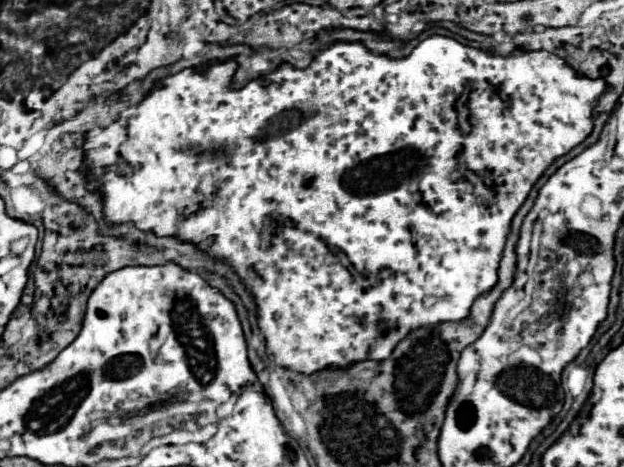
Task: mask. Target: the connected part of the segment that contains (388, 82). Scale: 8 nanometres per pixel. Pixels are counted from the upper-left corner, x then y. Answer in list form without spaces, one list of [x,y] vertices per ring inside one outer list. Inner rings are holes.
[[[430,35],[424,41],[420,41],[410,55],[402,59],[392,59],[388,55],[372,53],[362,41],[356,43],[344,43],[334,41],[326,49],[322,49],[312,63],[306,69],[296,69],[290,61],[282,61],[274,71],[248,81],[242,89],[232,87],[234,73],[238,69],[236,59],[210,59],[202,67],[186,67],[176,75],[168,75],[152,85],[150,91],[142,93],[136,105],[126,105],[116,119],[108,125],[96,125],[84,135],[84,159],[82,169],[86,173],[86,189],[92,193],[100,193],[102,197],[102,213],[108,225],[122,225],[122,223],[134,223],[140,231],[154,233],[156,237],[176,237],[178,241],[188,241],[192,245],[200,245],[202,239],[212,237],[212,247],[206,247],[208,255],[228,263],[246,289],[250,291],[256,309],[258,309],[258,327],[266,339],[266,353],[284,369],[312,375],[318,371],[324,371],[328,367],[334,369],[348,369],[354,363],[360,363],[364,359],[382,361],[388,359],[394,351],[394,347],[408,337],[414,329],[434,329],[440,323],[456,323],[470,317],[470,307],[476,297],[482,293],[492,291],[492,287],[498,283],[498,265],[502,259],[502,251],[506,245],[506,237],[510,233],[512,217],[526,201],[530,189],[538,181],[538,177],[560,157],[572,151],[576,145],[580,145],[590,133],[594,125],[594,107],[598,103],[598,97],[606,89],[606,83],[602,79],[592,79],[578,75],[576,69],[570,67],[570,63],[546,49],[526,51],[522,45],[518,45],[508,55],[494,55],[480,47],[468,47],[460,41],[444,35]],[[474,83],[474,91],[470,93],[470,113],[468,121],[472,125],[480,125],[484,117],[492,117],[494,127],[494,155],[492,163],[486,167],[494,167],[492,181],[496,183],[496,195],[485,205],[478,205],[474,197],[474,187],[470,181],[464,179],[462,163],[458,159],[458,149],[466,147],[466,137],[458,129],[458,113],[446,113],[448,103],[444,103],[444,97],[458,97],[460,85]],[[496,89],[500,89],[500,95],[510,95],[512,99],[502,99]],[[344,257],[350,261],[352,269],[344,269]],[[352,271],[360,275],[362,281],[356,285],[356,279],[352,283]]]

